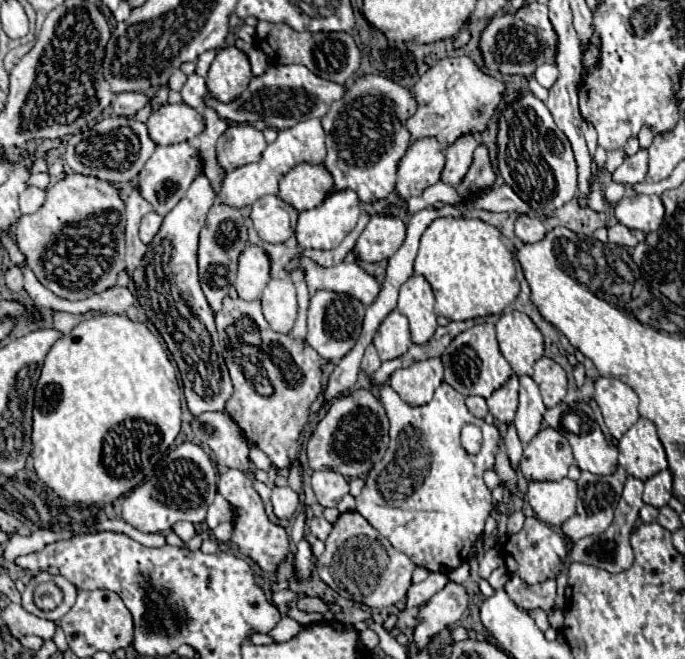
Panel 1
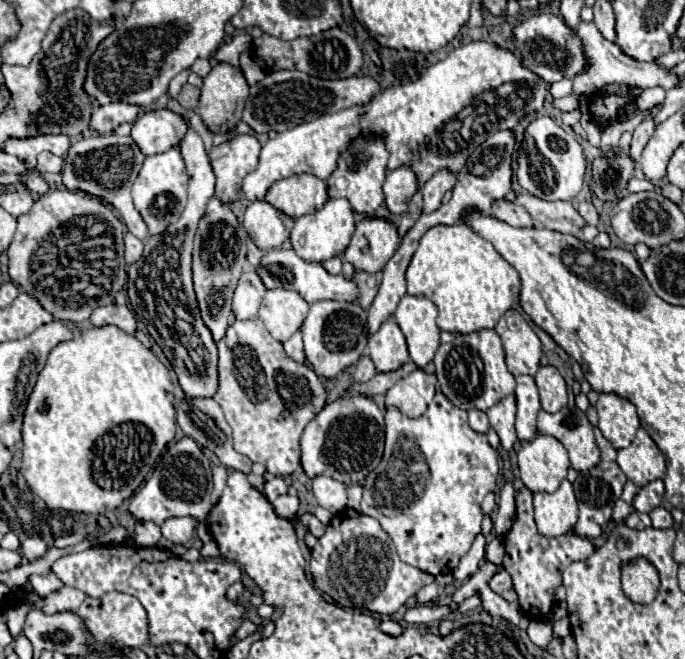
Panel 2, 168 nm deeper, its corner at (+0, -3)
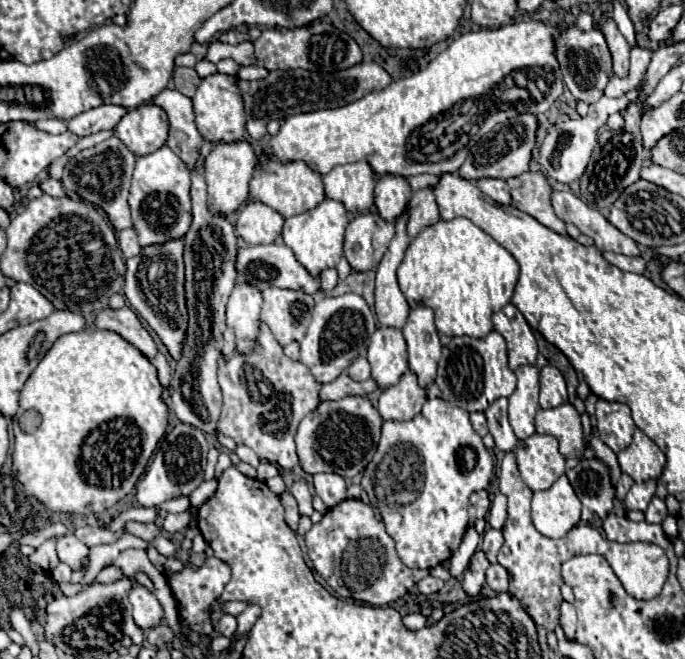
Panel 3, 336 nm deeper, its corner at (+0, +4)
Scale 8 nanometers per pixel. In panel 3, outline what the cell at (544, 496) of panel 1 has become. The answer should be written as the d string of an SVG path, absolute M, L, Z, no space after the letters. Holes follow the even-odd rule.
M562 475L548 491L538 491L532 497L532 523L550 537L564 537L580 521L580 499L576 497L568 477Z

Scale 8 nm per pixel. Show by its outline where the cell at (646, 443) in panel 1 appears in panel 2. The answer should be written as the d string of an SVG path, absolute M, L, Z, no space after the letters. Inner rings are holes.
M638 428L628 448L618 450L618 466L636 486L666 476L666 458L644 428Z

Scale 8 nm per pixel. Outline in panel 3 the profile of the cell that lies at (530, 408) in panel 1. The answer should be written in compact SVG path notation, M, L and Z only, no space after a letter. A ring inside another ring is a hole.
M522 365L516 371L518 385L508 397L508 419L518 439L534 435L534 415L538 409L538 375L534 365Z

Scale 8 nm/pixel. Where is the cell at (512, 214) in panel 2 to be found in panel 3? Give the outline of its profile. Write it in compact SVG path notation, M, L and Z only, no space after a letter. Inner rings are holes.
M482 177L482 179L476 179L474 185L482 193L486 193L488 197L492 197L496 203L500 203L500 205L510 205L512 203L510 189L508 189L506 181L502 181L502 179L486 179L486 177Z

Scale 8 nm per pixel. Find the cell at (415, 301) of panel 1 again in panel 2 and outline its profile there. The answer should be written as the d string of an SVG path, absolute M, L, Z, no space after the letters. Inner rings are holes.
M406 294L396 308L394 318L406 336L410 358L418 368L426 366L440 346L440 328L436 326L436 316L438 310L426 296Z

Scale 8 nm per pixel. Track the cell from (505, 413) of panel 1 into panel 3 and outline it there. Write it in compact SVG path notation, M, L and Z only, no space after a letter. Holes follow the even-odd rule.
M500 397L484 411L484 415L488 419L488 429L496 443L496 449L500 449L500 451L512 451L516 447L514 441L518 441L512 433L510 423L508 423L506 409L508 409L508 399Z

